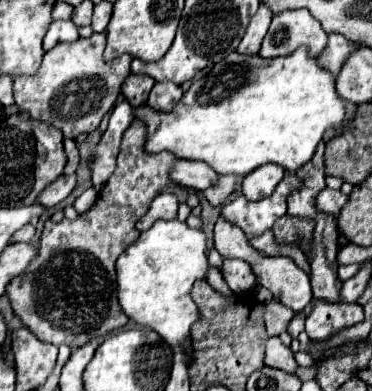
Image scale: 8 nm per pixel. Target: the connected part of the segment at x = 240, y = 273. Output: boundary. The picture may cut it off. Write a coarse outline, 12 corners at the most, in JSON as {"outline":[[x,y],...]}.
{"outline":[[224,260],[222,276],[236,294],[256,288],[248,262]]}

